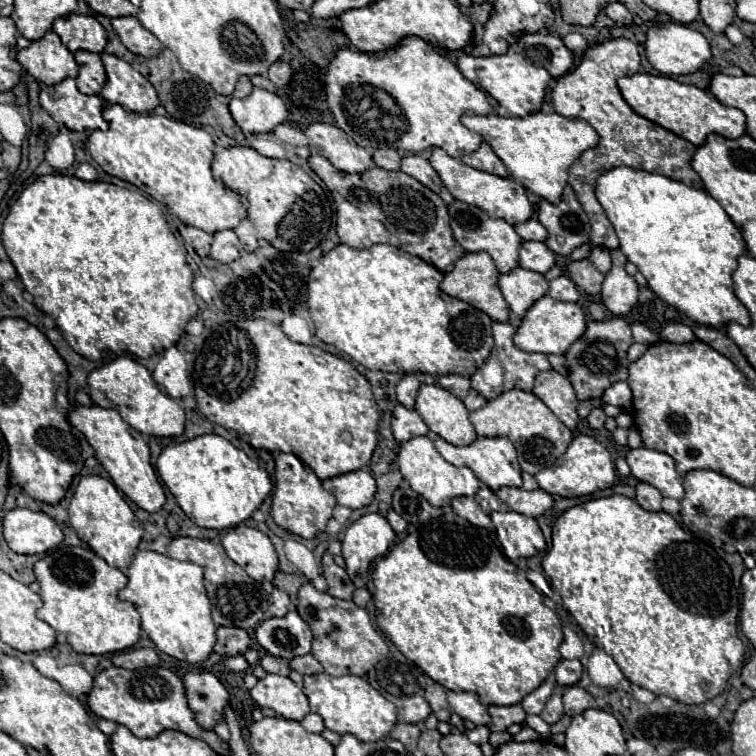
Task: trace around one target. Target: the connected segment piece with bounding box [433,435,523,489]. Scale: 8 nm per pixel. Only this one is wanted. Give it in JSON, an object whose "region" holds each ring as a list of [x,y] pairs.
{"region":[[[439,435],[433,437],[433,443],[437,447],[437,451],[443,455],[445,461],[449,461],[451,465],[465,465],[469,467],[479,481],[483,481],[489,489],[499,489],[499,487],[523,487],[523,479],[521,479],[521,465],[517,461],[517,451],[513,447],[513,443],[507,437],[477,437],[471,445],[465,447],[457,447],[451,445],[447,441],[443,441]]]}

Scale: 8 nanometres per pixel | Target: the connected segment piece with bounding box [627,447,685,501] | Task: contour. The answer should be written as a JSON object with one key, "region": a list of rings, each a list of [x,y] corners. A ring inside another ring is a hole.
{"region":[[[639,447],[627,453],[627,463],[635,479],[653,485],[655,489],[659,489],[663,497],[673,497],[677,501],[683,499],[685,491],[681,485],[681,477],[675,471],[675,463],[669,455],[647,447]]]}

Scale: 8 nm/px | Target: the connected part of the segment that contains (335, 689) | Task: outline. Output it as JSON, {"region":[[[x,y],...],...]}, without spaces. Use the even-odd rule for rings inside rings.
{"region":[[[327,673],[307,675],[303,691],[311,703],[311,711],[319,713],[325,721],[325,727],[339,735],[351,733],[361,741],[379,741],[389,735],[397,721],[397,709],[393,707],[393,703],[389,703],[367,681],[355,675],[341,677],[333,677]]]}

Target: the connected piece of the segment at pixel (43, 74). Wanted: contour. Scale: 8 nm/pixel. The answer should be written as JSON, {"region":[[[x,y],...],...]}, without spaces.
{"region":[[[47,31],[27,49],[21,49],[17,61],[29,75],[45,85],[55,85],[65,77],[77,77],[77,61],[73,59],[73,53],[53,31]]]}

